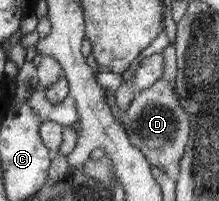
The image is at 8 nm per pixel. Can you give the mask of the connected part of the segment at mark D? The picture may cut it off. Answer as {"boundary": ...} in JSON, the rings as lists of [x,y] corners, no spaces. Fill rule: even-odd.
{"boundary":[[[159,79],[151,88],[143,89],[124,113],[126,118],[123,120],[123,128],[130,142],[146,154],[151,165],[175,176],[189,140],[192,114],[181,107],[178,95],[169,83]]]}

